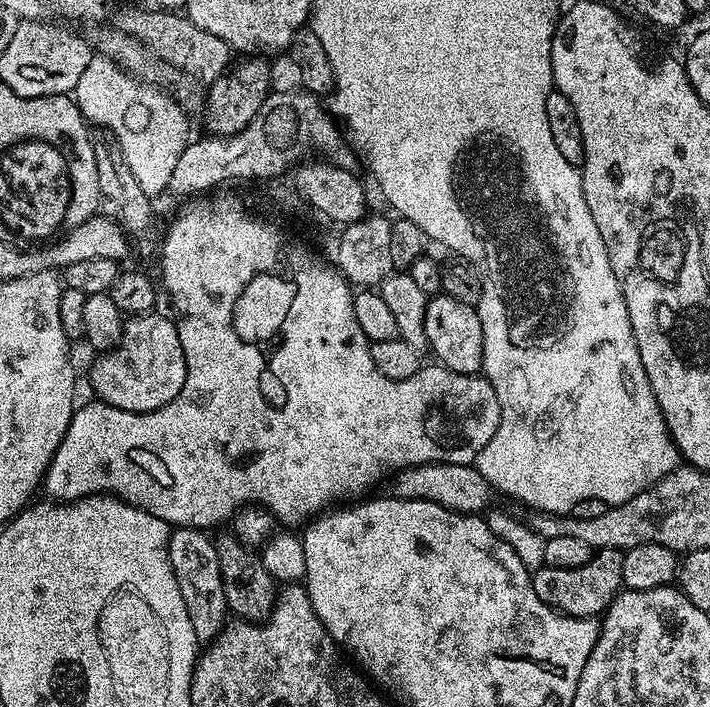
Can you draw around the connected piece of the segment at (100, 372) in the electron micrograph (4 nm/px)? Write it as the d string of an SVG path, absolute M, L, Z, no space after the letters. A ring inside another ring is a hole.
M159 311L144 312L140 316L128 316L124 321L124 335L115 348L99 353L88 372L88 380L96 391L95 399L127 412L153 412L166 406L182 390L186 382L186 354L182 354L182 342L178 338L176 321L171 315L159 316Z

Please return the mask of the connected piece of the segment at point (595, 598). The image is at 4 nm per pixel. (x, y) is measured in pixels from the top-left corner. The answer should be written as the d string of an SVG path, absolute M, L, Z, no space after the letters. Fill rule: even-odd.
M601 548L582 566L573 568L550 568L543 566L532 572L532 585L542 598L557 612L566 616L599 617L608 611L613 600L620 595L622 585L622 558L624 552L618 548Z

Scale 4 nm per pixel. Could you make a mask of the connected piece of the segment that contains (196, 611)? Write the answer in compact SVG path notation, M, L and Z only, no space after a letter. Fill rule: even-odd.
M176 528L168 537L168 557L186 602L186 614L194 625L194 634L201 645L207 646L216 639L229 619L226 590L222 586L222 570L216 549L216 540L207 531L198 528Z

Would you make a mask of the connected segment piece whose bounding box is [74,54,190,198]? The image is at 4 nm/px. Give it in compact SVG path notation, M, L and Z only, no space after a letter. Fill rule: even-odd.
M93 55L90 66L86 66L82 78L78 78L74 99L89 125L101 124L104 127L101 129L107 130L116 137L118 146L122 150L122 158L130 165L134 178L138 178L138 186L142 186L147 196L156 198L159 197L159 192L162 194L168 192L168 183L174 174L174 165L177 164L178 158L182 158L184 145L189 143L188 120L184 117L183 110L162 89L155 88L152 84L139 84L132 76L135 75L129 74L109 56Z

